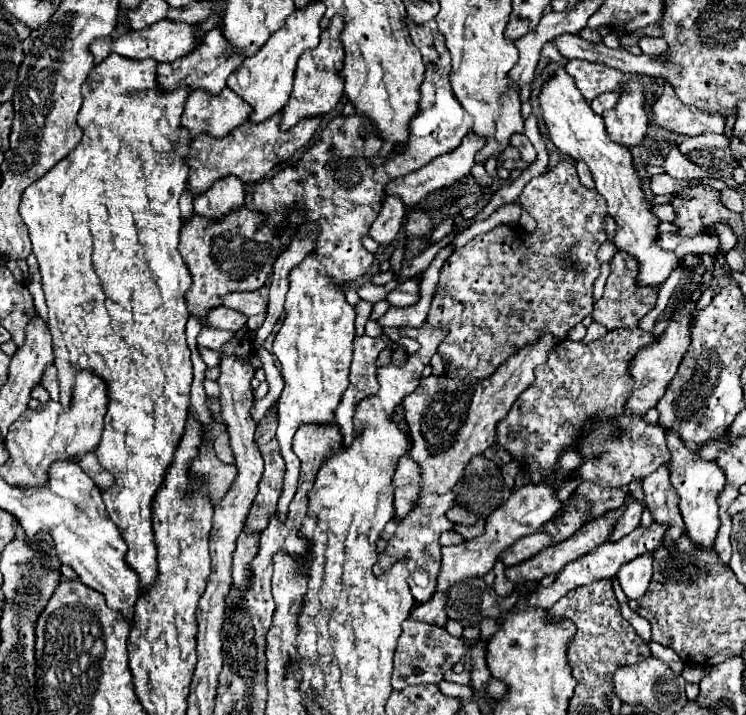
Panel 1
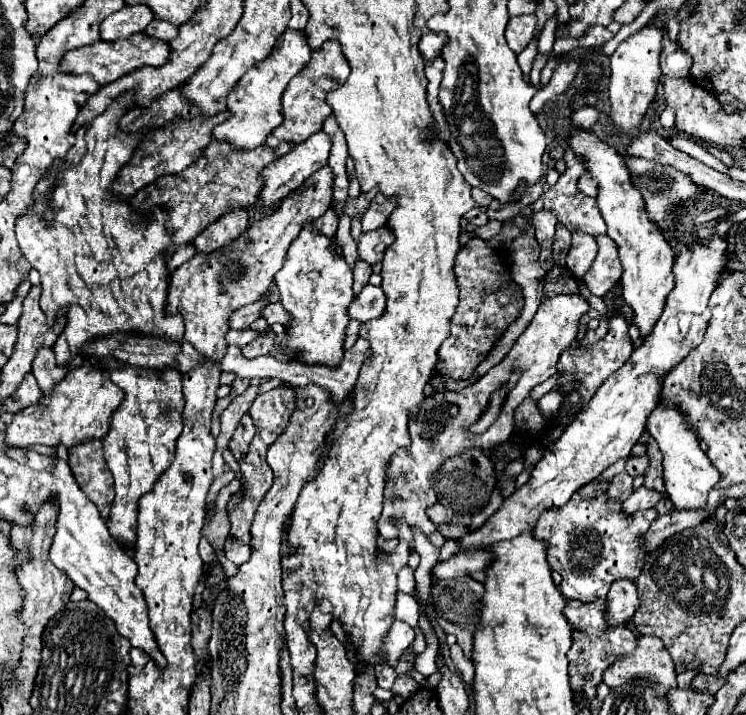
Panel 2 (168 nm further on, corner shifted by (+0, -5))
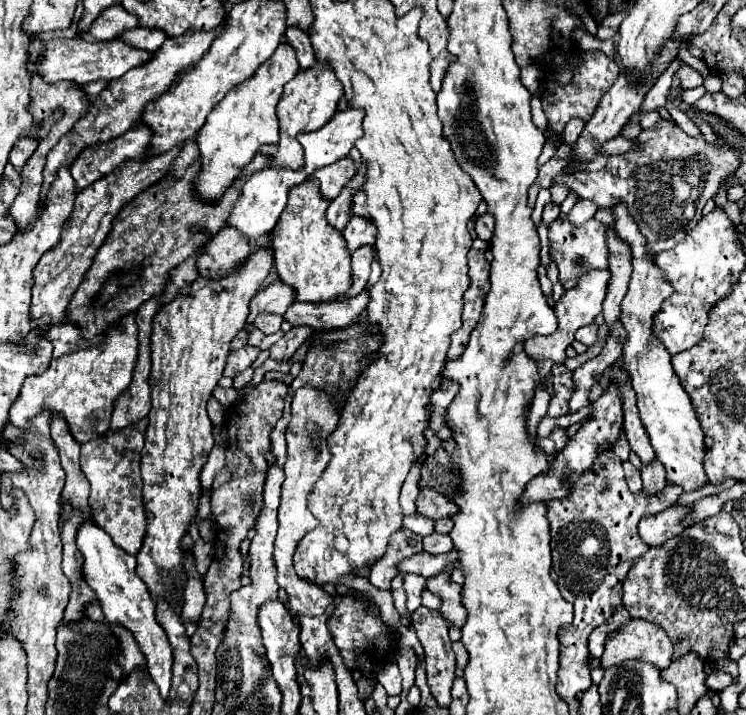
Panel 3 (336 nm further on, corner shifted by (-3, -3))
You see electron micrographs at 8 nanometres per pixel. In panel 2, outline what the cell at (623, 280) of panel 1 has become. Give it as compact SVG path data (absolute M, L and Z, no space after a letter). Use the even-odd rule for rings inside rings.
M617 283L617 285L603 297L603 301L605 301L605 305L607 305L607 313L605 313L607 321L609 321L609 317L613 317L613 313L621 313L627 321L629 321L629 317L633 315L633 309L629 309L629 305L625 305L625 301L621 301L621 283Z

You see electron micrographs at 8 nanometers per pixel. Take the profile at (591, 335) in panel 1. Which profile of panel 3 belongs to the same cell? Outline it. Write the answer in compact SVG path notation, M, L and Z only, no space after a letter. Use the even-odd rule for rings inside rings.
M596 323L582 327L580 331L576 331L576 341L584 343L586 347L590 347L596 341L596 331L598 331L598 325Z

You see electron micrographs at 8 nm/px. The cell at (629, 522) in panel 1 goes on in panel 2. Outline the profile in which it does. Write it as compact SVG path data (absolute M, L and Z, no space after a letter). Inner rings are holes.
M639 487L631 493L631 497L627 501L623 501L623 511L627 517L633 517L633 513L641 511L641 509L651 509L657 505L661 493L647 489L647 487Z

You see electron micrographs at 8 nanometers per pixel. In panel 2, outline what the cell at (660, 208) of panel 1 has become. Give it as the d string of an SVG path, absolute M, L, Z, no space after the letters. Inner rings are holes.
M719 208L713 211L706 211L696 216L696 218L694 219L694 224L706 223L719 217L723 217L727 214L729 214L729 211L727 211L727 209L725 208Z

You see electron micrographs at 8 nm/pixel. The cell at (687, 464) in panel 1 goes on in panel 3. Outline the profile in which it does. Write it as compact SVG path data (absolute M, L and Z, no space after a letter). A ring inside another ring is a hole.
M624 205L614 207L614 215L616 215L616 223L614 223L616 233L632 247L632 265L634 265L630 289L622 299L622 315L620 315L620 321L626 329L626 341L622 345L624 369L630 373L632 389L636 391L636 399L638 399L642 425L648 431L656 457L662 461L666 469L668 483L680 485L684 487L684 491L694 491L708 483L708 475L702 465L704 449L706 449L704 433L694 415L690 397L680 385L680 379L676 377L670 365L670 353L652 333L654 315L660 309L662 301L672 295L672 285L664 279L664 271L654 267L652 255L648 255L644 247L646 245L644 235L638 231L636 221L628 215L626 207Z

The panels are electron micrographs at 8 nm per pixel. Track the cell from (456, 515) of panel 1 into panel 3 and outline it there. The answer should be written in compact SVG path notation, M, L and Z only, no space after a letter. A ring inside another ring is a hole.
M422 487L416 499L416 509L420 515L430 517L430 519L440 519L440 517L448 517L452 513L456 513L456 505L446 499L444 495L432 491L430 487Z

